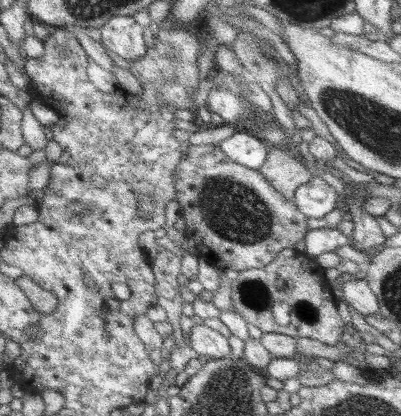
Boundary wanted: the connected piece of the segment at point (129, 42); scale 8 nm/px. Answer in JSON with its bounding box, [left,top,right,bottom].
[99,16,149,63]

